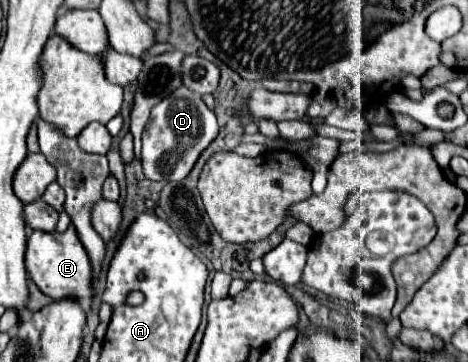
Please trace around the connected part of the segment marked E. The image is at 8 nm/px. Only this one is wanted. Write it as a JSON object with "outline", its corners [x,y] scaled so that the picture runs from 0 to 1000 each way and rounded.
{"outline":[[[150,622],[137,644],[111,638],[68,638],[56,666],[56,743],[64,771],[85,793],[94,815],[107,826],[137,826],[137,820],[162,820],[162,826],[192,826],[192,715],[184,704],[184,688],[171,677],[171,660],[162,649],[162,633]]]}

